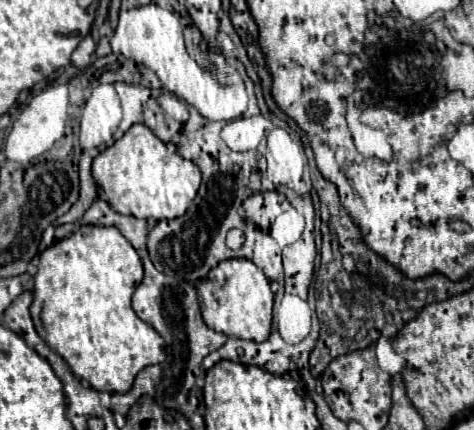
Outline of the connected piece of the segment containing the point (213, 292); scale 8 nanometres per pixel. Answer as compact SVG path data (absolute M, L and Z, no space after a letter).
M231 258L223 260L213 268L199 286L199 306L205 324L221 334L263 342L271 332L271 310L273 310L273 292L267 276L251 260Z

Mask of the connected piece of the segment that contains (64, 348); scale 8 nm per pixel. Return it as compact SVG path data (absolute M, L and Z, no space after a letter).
M79 226L69 238L55 242L41 254L31 304L35 328L39 336L43 336L43 340L67 360L71 372L79 380L87 380L99 392L129 392L135 376L143 368L167 358L163 338L131 308L131 296L141 280L141 258L115 226Z

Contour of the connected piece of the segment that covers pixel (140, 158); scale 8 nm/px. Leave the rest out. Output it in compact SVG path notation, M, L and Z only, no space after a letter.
M133 124L111 148L103 150L93 160L93 178L101 196L115 212L155 220L183 216L201 184L199 168L177 152L169 152L165 142L161 142L145 124Z

